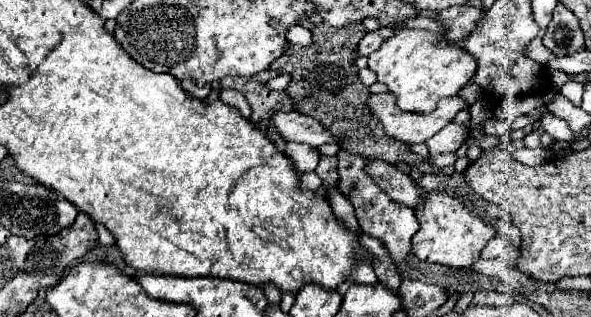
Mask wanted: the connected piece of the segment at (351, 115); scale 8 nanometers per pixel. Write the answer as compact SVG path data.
M321 22L311 28L311 34L313 34L311 46L295 46L287 42L287 48L283 50L281 58L269 66L269 70L277 74L291 76L291 82L287 84L285 92L291 98L295 112L307 114L319 120L325 130L329 130L335 138L339 138L339 146L349 152L363 154L371 160L379 158L389 164L405 162L411 168L419 166L423 174L435 174L435 176L455 174L453 166L435 168L429 164L429 160L421 160L417 154L413 154L409 144L393 142L391 138L387 138L383 128L369 116L369 110L365 104L369 96L369 88L363 86L363 82L359 80L357 66L355 66L357 44L367 34L361 22L351 22L351 26L343 26L343 28L331 28Z

